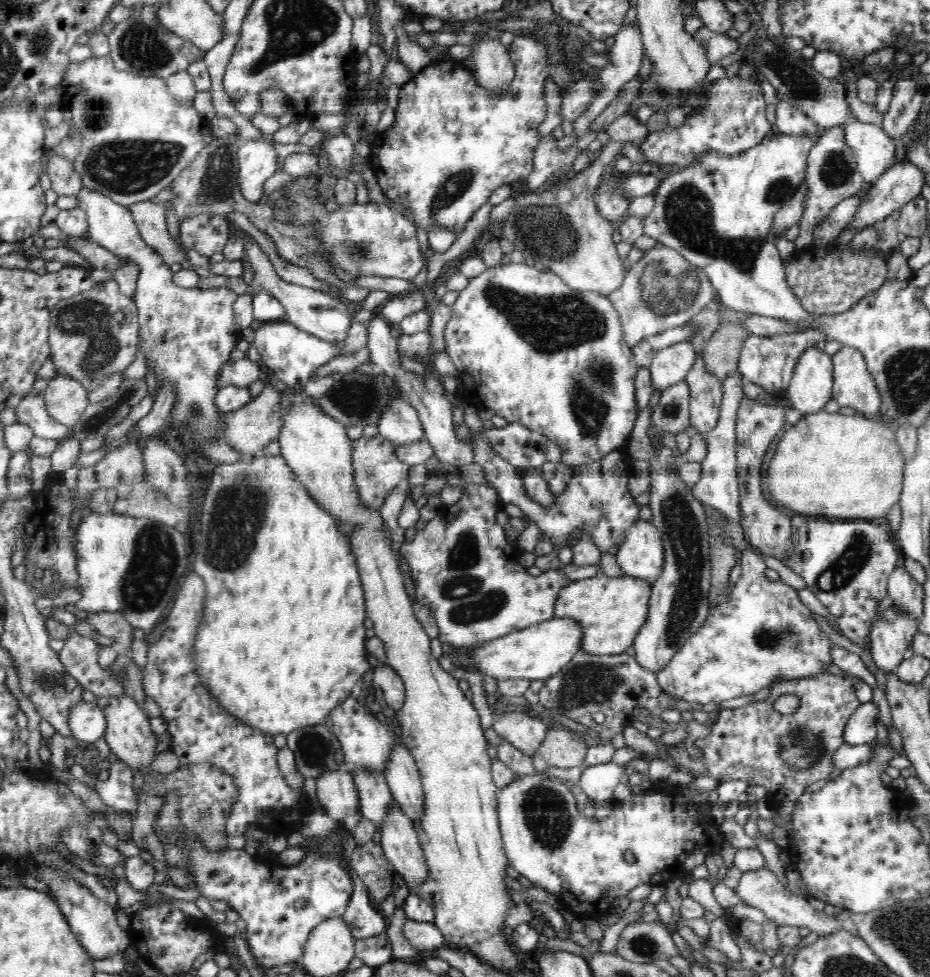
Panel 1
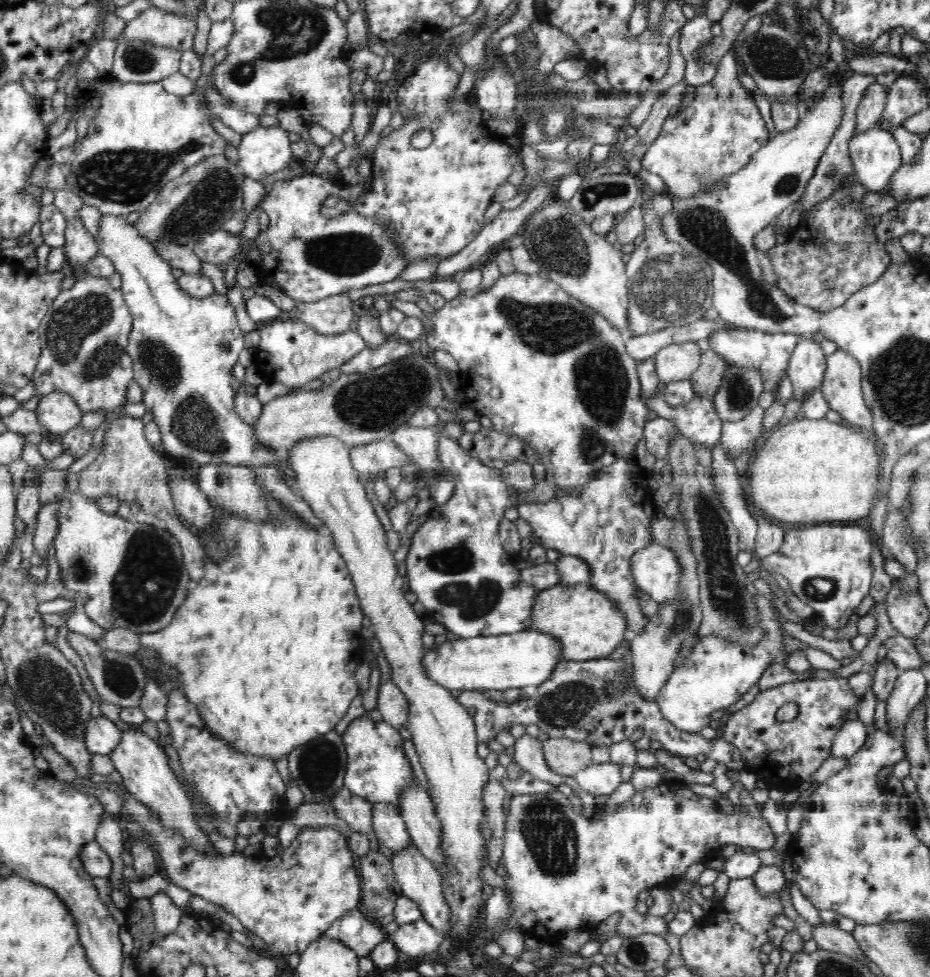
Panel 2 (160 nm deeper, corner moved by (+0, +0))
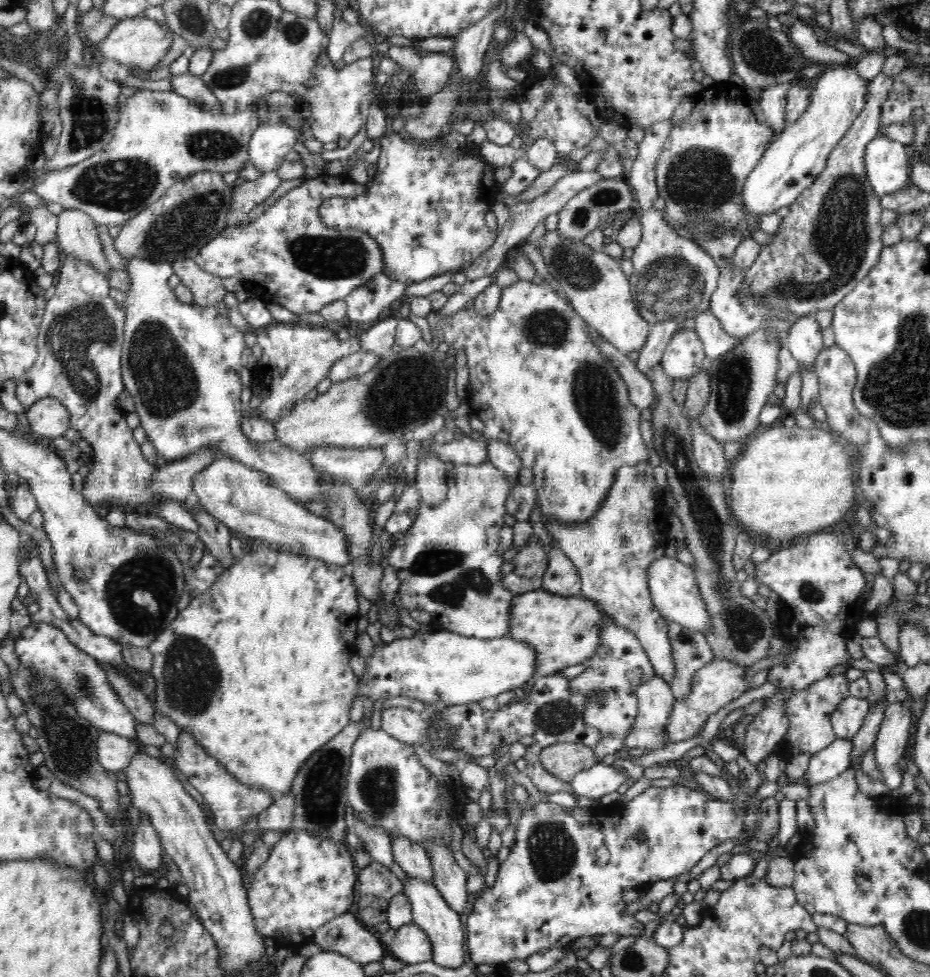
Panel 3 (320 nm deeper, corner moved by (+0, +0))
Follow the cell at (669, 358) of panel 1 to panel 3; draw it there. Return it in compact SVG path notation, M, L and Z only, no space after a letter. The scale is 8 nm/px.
M684 329L670 340L661 357L661 366L672 379L688 380L703 370L705 347L694 329Z

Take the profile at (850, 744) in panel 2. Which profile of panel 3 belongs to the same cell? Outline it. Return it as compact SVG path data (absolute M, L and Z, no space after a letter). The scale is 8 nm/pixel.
M836 738L830 746L813 754L805 772L805 784L816 786L836 778L838 774L851 766L852 741Z

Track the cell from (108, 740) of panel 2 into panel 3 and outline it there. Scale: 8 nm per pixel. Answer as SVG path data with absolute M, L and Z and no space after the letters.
M100 730L98 742L98 761L110 773L124 772L130 766L130 741L112 732Z

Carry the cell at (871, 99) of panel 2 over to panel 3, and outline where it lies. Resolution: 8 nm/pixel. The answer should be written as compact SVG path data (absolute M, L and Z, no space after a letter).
M884 73L878 74L869 82L864 110L831 150L825 169L789 206L790 213L782 217L783 221L778 230L771 234L772 240L761 246L752 266L745 269L745 284L749 286L747 289L753 294L753 299L761 302L763 306L769 306L774 310L787 310L796 317L816 314L818 310L834 310L838 302L857 285L857 282L862 281L879 261L878 257L884 246L881 239L883 228L880 223L883 208L880 205L880 197L868 182L864 150L866 144L879 134L882 126L881 106L888 98L892 86L893 76Z

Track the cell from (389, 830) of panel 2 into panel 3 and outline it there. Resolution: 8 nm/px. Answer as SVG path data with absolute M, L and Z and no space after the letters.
M395 837L392 840L394 859L406 875L424 883L434 884L434 870L426 849L405 837Z

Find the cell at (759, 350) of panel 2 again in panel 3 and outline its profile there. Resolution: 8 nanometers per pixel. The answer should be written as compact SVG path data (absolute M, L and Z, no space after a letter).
M710 308L702 314L698 314L694 320L696 320L694 330L701 339L706 355L710 360L724 356L744 340L744 337L736 338L728 335Z

